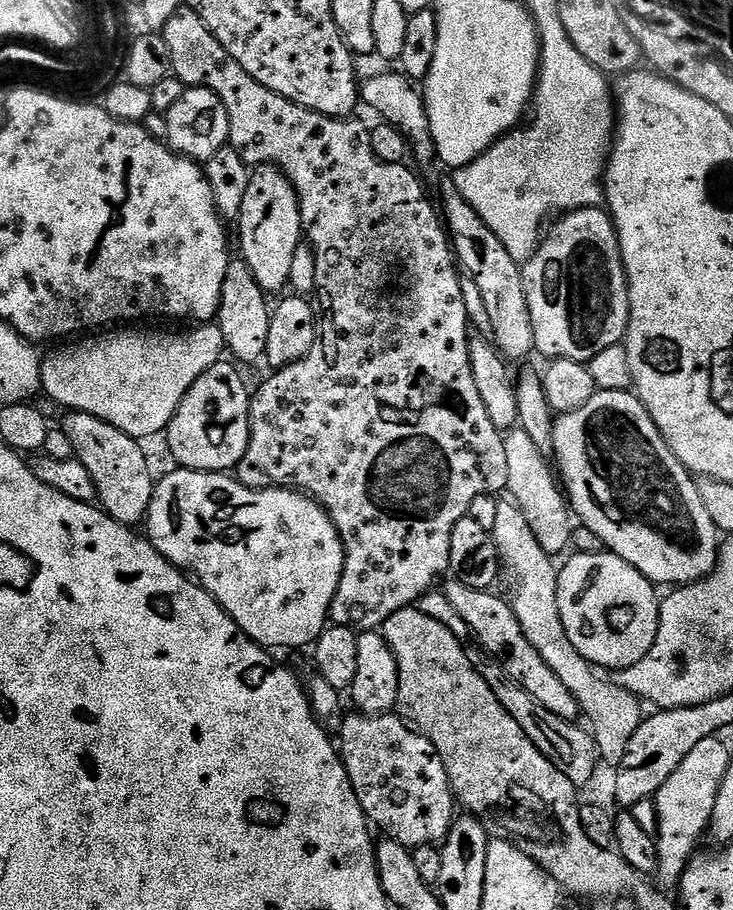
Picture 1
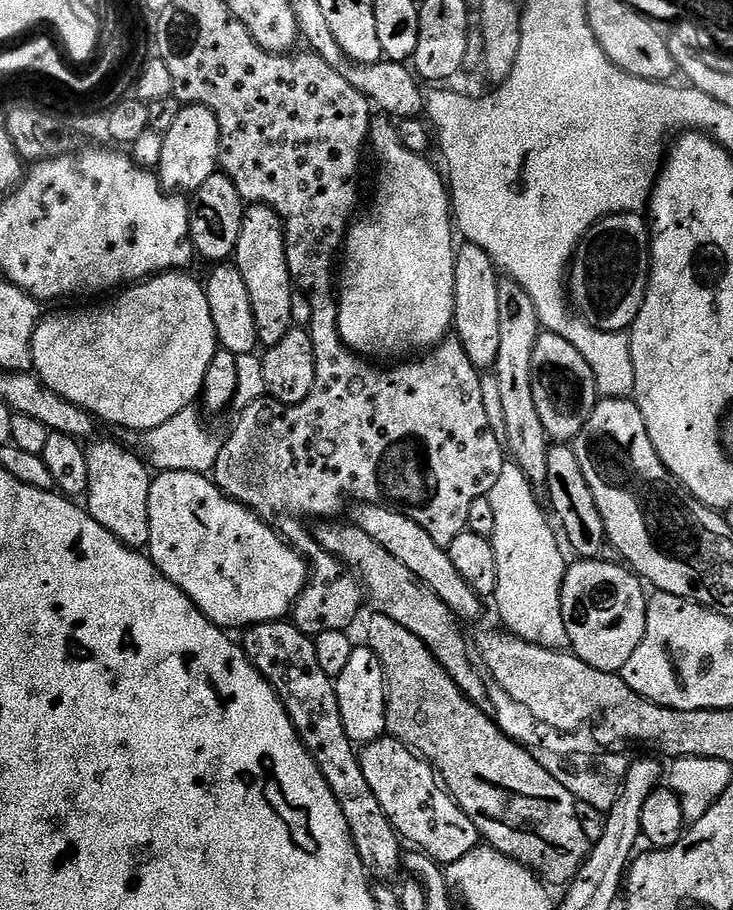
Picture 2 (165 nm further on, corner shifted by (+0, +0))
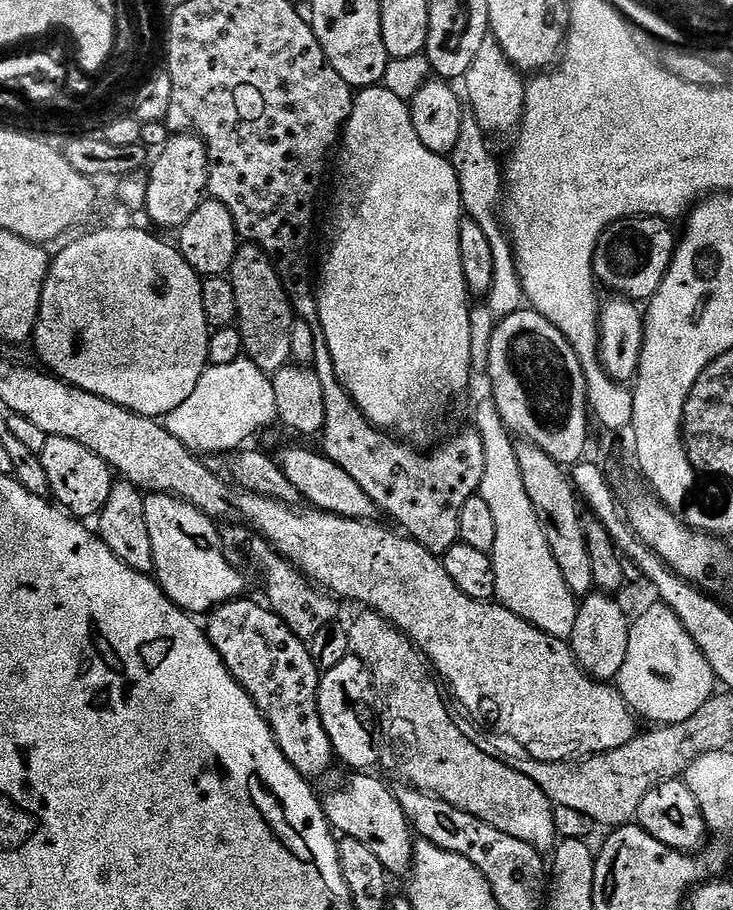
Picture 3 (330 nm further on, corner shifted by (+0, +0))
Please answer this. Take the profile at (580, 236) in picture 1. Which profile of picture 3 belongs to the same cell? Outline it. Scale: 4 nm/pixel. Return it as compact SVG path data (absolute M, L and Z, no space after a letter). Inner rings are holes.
M657 216L620 220L608 227L598 238L592 272L597 281L604 284L617 297L633 302L647 302L662 286L662 278L670 270L670 262L676 253L678 232L669 221Z

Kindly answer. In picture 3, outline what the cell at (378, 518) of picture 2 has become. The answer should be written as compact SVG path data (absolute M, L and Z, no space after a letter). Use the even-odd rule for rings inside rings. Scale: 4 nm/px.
M288 448L278 456L278 463L286 478L290 478L294 490L298 490L301 501L307 502L311 507L355 520L370 520L377 515L378 509L370 494L366 494L366 490L362 490L362 486L358 486L358 482L354 482L354 478L350 478L350 474L346 474L346 470L342 470L342 466L324 455L323 451Z

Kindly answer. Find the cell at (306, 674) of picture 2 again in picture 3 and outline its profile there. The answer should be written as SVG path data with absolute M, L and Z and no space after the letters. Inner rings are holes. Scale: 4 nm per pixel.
M248 599L227 600L213 608L207 617L208 637L230 674L242 686L242 690L252 696L252 701L272 727L274 738L282 754L286 754L290 766L294 766L294 770L298 770L298 774L302 774L305 780L316 782L319 776L324 776L331 770L336 760L336 751L332 748L330 734L326 734L326 726L322 724L322 714L318 706L322 673L314 666L311 647L305 641L299 640L290 630L290 626L286 626L286 622L282 622L282 618L278 618L278 614L274 614L271 608Z

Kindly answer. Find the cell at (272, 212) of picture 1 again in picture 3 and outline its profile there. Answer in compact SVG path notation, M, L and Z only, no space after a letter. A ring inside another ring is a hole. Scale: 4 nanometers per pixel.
M244 242L234 254L230 279L234 286L234 298L238 298L236 319L242 334L244 356L266 373L282 370L292 360L290 330L297 317L294 315L292 300L276 272L276 265L260 249L259 244Z

